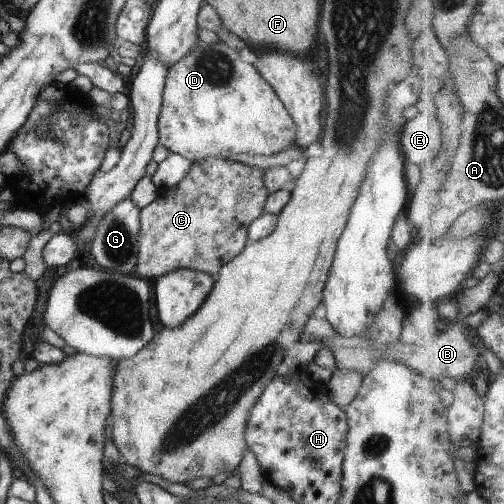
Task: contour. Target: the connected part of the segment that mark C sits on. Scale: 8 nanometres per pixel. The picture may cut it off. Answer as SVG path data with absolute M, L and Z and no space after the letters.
M227 155L204 157L192 161L189 170L171 188L158 190L157 198L140 208L137 235L137 258L133 274L146 281L175 269L191 269L213 276L247 244L249 224L263 212L268 190L262 181L264 169L227 158Z

